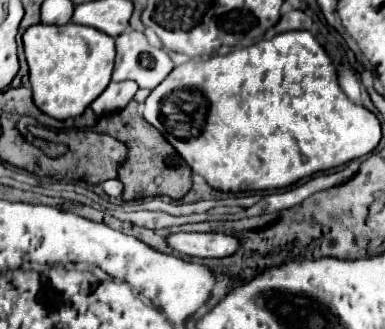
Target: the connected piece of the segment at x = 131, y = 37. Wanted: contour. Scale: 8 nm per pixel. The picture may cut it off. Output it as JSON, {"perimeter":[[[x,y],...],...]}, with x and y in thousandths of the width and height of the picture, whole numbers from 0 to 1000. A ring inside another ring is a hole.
{"perimeter":[[[327,91],[301,116],[301,201],[291,249],[348,243],[364,267],[405,267],[442,219],[452,188],[442,170],[395,140],[369,97]]]}

